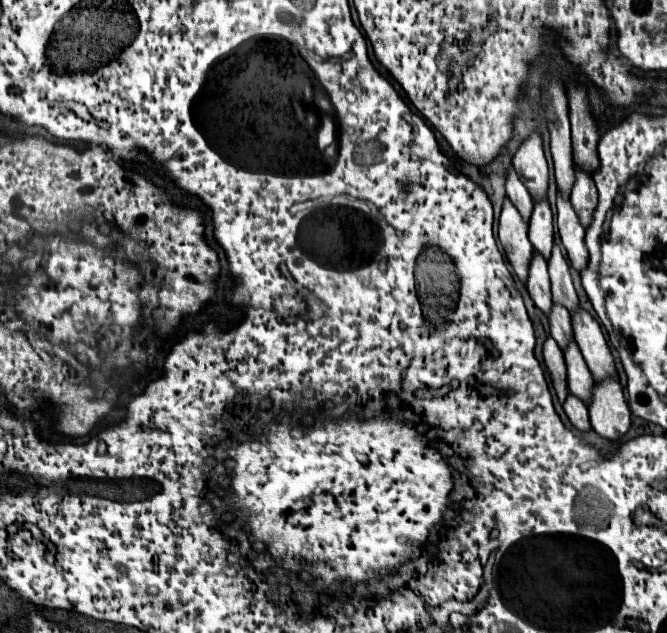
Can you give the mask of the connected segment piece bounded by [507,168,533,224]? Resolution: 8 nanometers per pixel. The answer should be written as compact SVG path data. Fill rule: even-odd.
M511 168L511 174L507 178L507 196L515 204L515 208L519 210L519 214L523 216L525 224L529 224L529 218L531 218L531 212L533 212L533 202L531 202L531 196L529 196L527 188L517 178L517 174L515 174L513 168Z

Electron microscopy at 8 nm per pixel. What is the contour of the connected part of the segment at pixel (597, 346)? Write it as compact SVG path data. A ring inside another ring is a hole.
M579 308L573 314L573 330L575 330L575 342L579 344L579 350L593 374L595 380L605 380L607 376L617 376L615 360L611 354L611 348L601 332L599 322Z

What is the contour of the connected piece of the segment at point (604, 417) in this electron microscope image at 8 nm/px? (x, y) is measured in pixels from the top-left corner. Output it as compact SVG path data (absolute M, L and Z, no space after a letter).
M607 378L605 382L595 384L593 400L589 404L589 414L591 414L591 426L601 438L619 440L621 436L625 436L629 432L629 428L631 428L631 412L629 412L629 406L627 406L625 398L623 398L623 392L621 392L621 386L619 386L617 378Z

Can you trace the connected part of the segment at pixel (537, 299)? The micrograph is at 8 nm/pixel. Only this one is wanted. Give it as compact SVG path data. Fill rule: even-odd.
M537 252L531 260L527 290L535 306L547 314L547 308L551 308L551 284L549 284L549 274L547 274L547 262Z

